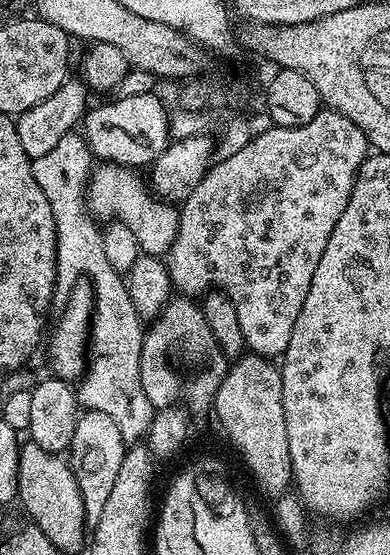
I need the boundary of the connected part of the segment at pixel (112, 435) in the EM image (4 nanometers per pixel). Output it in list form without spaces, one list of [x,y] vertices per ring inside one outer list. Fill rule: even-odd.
[[[90,411],[80,416],[77,427],[73,431],[69,464],[77,479],[88,526],[95,526],[101,519],[101,511],[105,508],[105,502],[109,500],[109,495],[113,491],[113,482],[117,479],[121,459],[127,450],[128,446],[121,439],[121,431],[117,431],[117,423],[113,423],[113,419]]]

